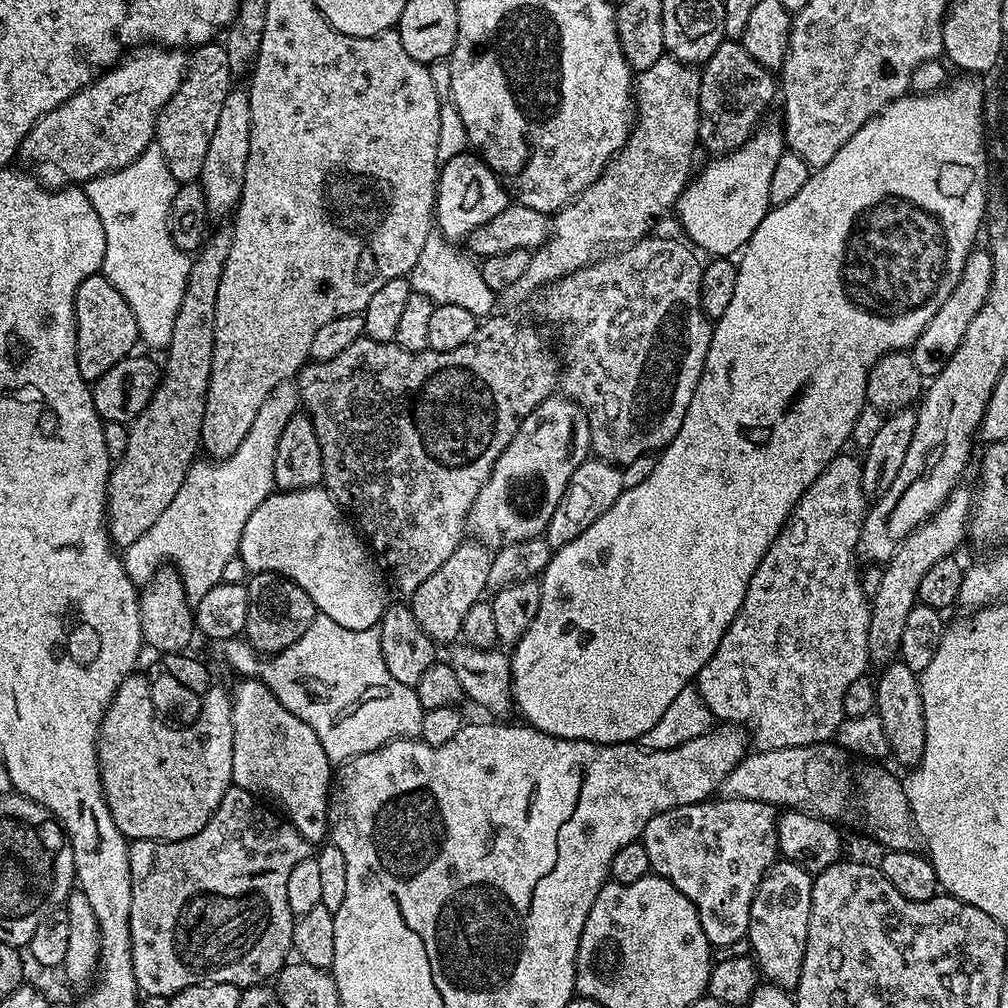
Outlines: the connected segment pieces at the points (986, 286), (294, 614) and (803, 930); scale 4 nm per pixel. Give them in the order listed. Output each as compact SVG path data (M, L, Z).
M986 250L973 251L968 257L962 278L958 286L950 294L950 298L934 314L934 318L922 330L922 334L910 349L910 355L914 366L918 366L921 377L931 378L940 371L942 358L954 354L954 350L962 342L962 334L966 334L966 326L970 326L970 318L982 310L982 302L986 302L990 290L990 278L992 277L992 256Z
M253 572L247 577L248 605L243 635L257 654L275 654L294 646L318 614L310 594L294 581L273 572Z
M780 858L771 864L766 871L758 890L754 894L754 902L750 902L750 922L746 944L752 947L759 975L767 983L777 984L785 990L795 990L802 978L802 958L806 958L806 934L810 930L810 906L812 905L813 873L807 872L802 866Z

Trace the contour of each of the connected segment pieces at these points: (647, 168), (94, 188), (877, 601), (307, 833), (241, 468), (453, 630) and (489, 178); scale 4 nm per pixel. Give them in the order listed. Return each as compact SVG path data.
M665 54L662 58L658 58L658 62L654 62L654 66L650 66L650 70L639 73L634 80L634 123L632 132L628 135L628 140L624 143L624 149L616 155L616 157L608 163L604 172L596 179L592 185L586 190L582 190L580 195L567 204L565 208L555 213L550 220L550 235L544 241L542 247L535 249L530 258L530 266L526 266L526 270L522 273L522 278L518 278L518 282L514 282L514 286L510 286L507 290L507 299L524 300L528 295L539 293L541 290L553 284L556 280L560 280L563 276L569 276L574 270L585 268L587 264L592 263L605 251L603 250L607 244L616 244L612 246L627 246L635 244L637 240L645 239L653 231L652 223L659 218L663 212L671 213L678 197L684 193L686 185L689 183L690 177L693 175L692 155L698 149L698 137L700 135L700 103L698 102L698 94L700 93L700 72L695 67L683 64L682 61L676 60L673 56Z
M153 143L130 166L120 168L117 172L107 172L83 185L84 193L90 198L90 206L102 220L102 230L106 234L106 254L102 274L126 298L126 306L134 310L140 340L152 348L167 349L170 334L174 334L174 318L178 318L178 306L182 306L182 294L186 294L186 278L190 274L192 261L189 253L180 252L174 246L174 238L170 238L168 215L174 202L174 194L178 185L174 174L170 174L170 166L166 162L166 154Z
M957 486L948 500L922 526L918 526L900 543L898 550L883 565L882 583L878 585L878 594L870 598L870 630L868 631L868 659L873 665L883 666L893 663L900 655L902 629L910 610L918 603L922 578L926 570L940 562L942 558L953 555L956 547L966 540L966 525L972 514L973 493L964 486Z
M255 678L237 679L236 689L231 689L232 697L232 741L234 742L234 770L232 783L235 787L246 790L261 801L270 802L284 819L290 821L306 838L310 846L320 846L328 836L328 789L334 775L333 761L328 759L326 750L322 750L322 742L318 742L318 734L302 722L278 698L274 698L271 690Z
M295 383L274 386L258 409L246 438L242 438L242 446L238 446L234 454L224 460L200 458L193 463L178 494L174 494L174 502L162 510L162 518L158 518L142 538L123 549L124 569L131 580L138 586L143 585L158 566L170 561L184 584L185 595L189 601L195 602L225 579L228 563L237 559L242 530L250 514L258 510L266 497L273 495L278 437L300 407L300 394Z
M461 541L454 554L410 594L408 605L418 624L435 643L441 644L461 635L467 611L487 591L493 555L493 551L480 541Z
M465 150L444 162L439 169L436 178L434 224L448 240L462 242L471 232L478 230L478 226L490 222L494 214L502 214L509 203L510 197L500 185L499 178L488 169L479 155Z

